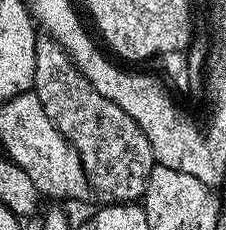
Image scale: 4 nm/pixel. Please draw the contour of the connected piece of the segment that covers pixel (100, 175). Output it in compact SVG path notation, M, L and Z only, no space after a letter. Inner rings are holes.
M45 35L39 36L36 40L32 85L33 94L37 102L42 105L44 115L50 117L64 139L76 151L76 156L81 161L91 190L113 202L135 202L139 200L144 192L145 181L147 181L154 160L152 146L138 123L109 98L103 97L102 93L94 89L90 85L90 81L87 81L85 75L73 64L72 59L62 47Z

